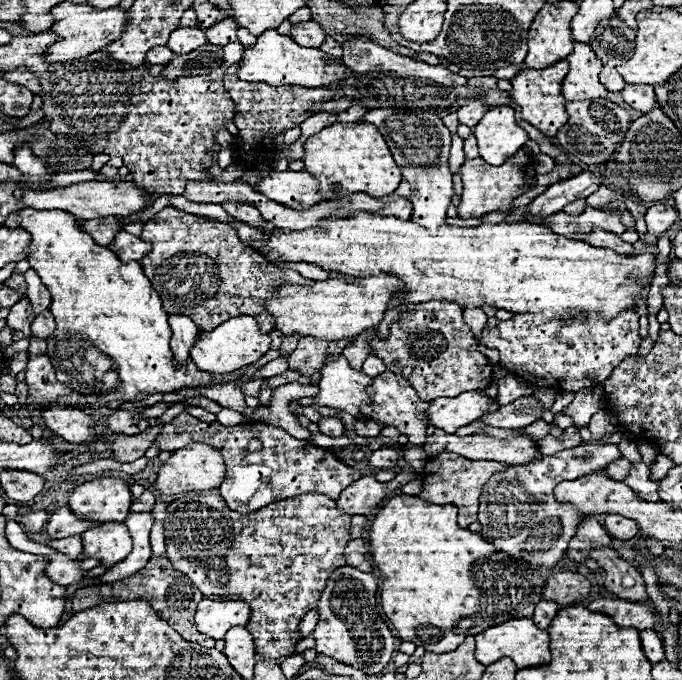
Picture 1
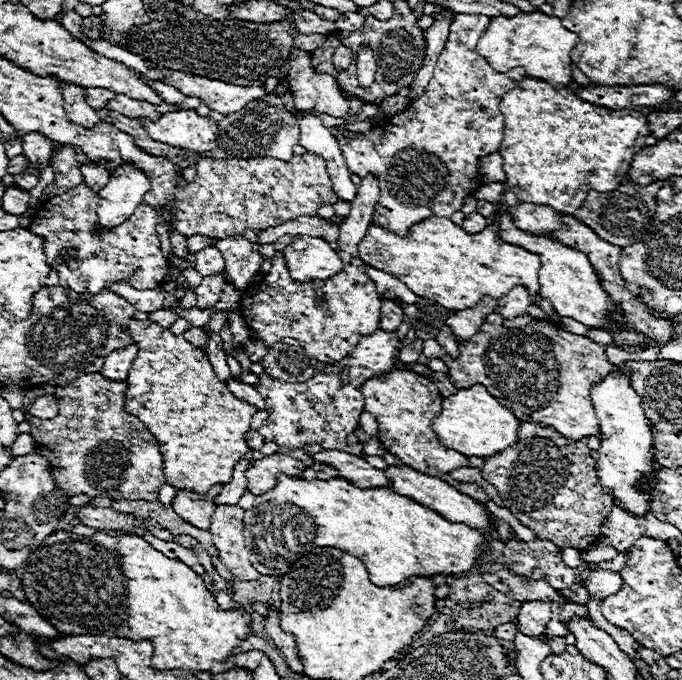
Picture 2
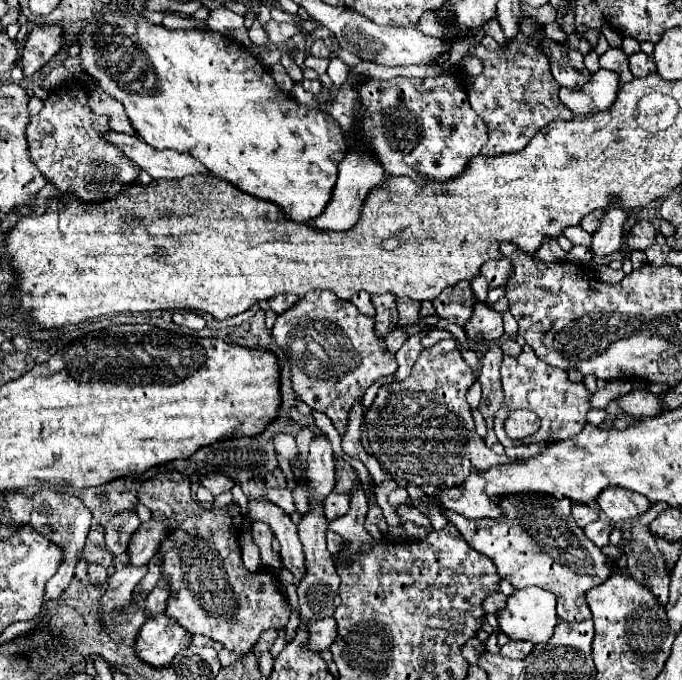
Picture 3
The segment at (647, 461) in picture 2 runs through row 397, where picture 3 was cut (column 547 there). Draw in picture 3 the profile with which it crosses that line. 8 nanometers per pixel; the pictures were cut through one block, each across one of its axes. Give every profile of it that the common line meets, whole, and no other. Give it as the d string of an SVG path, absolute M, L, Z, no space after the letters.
M528 586L522 590L516 590L512 596L506 598L506 604L502 610L496 612L500 630L508 634L512 640L530 640L534 644L548 640L554 634L554 626L558 622L556 616L556 596L552 592L542 590L538 586Z

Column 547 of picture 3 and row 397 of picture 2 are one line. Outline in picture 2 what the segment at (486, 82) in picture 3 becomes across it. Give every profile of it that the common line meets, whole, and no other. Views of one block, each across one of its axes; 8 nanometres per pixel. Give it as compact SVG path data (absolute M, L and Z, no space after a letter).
M84 374L84 378L76 378L76 382L70 382L70 384L66 384L66 386L62 386L62 388L56 390L56 396L58 396L60 402L62 402L62 408L60 408L60 412L58 412L56 418L52 418L52 420L28 418L28 422L30 422L30 426L32 426L30 434L32 434L34 442L36 442L36 448L38 448L38 452L50 462L54 480L56 480L56 484L58 484L60 488L64 488L64 492L66 492L68 498L72 498L72 496L76 496L76 494L106 496L106 498L110 498L110 500L146 500L146 502L154 502L154 500L158 498L160 486L166 482L164 472L162 472L162 470L164 470L164 468L162 468L162 466L164 466L164 460L162 460L162 454L160 454L160 448L158 448L154 436L148 432L148 428L144 426L144 422L140 422L136 416L132 416L132 414L128 414L128 412L124 410L126 388L128 388L128 382L116 382L116 380L104 378L102 374Z

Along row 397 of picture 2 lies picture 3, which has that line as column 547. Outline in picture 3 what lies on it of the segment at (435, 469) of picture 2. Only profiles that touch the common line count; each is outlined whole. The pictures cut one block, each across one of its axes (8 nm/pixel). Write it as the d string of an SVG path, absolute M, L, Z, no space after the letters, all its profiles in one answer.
M528 344L518 356L504 356L500 374L506 410L526 408L536 412L540 418L540 430L526 438L526 442L558 442L564 438L572 438L576 432L580 432L580 428L584 428L586 412L590 410L590 392L584 388L582 382L570 382L564 370L552 368L550 364L540 360L532 352L532 348L528 348Z

